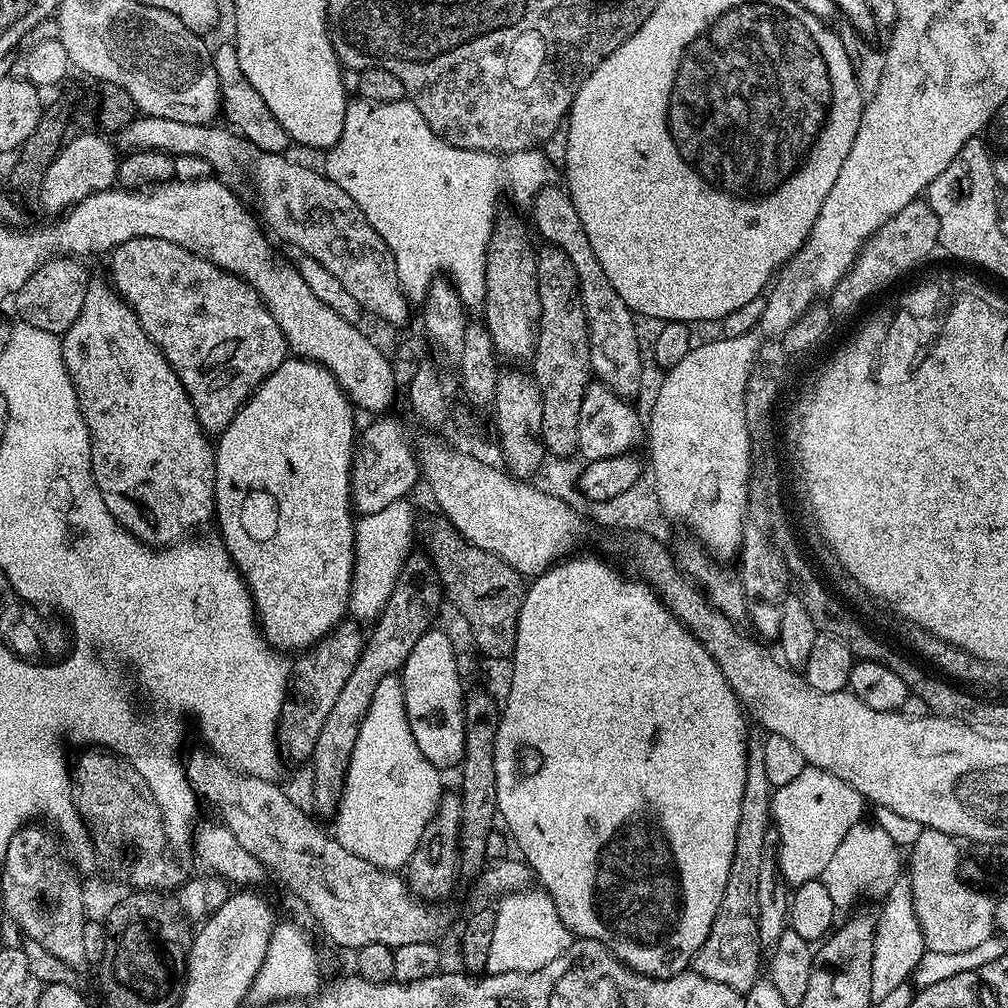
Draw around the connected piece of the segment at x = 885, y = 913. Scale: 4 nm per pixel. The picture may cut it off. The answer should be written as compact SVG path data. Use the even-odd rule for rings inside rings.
M901 874L884 896L884 906L878 911L874 959L871 963L871 998L883 1000L895 987L907 983L918 962L924 957L924 935L913 904L913 887L907 875Z

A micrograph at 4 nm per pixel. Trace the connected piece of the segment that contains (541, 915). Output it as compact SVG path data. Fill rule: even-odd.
M533 886L509 892L500 902L501 904L495 905L494 908L496 921L494 922L494 942L490 942L490 954L488 955L487 971L489 973L533 972L542 966L546 966L546 962L554 962L554 958L558 958L567 948L572 947L574 934L560 921L556 904L547 891Z

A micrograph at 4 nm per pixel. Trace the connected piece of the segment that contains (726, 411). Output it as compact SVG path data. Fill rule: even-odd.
M728 336L725 340L708 340L705 344L698 344L689 347L688 353L679 362L667 369L668 377L661 382L660 389L656 392L656 401L652 404L652 417L647 417L646 420L646 444L648 440L648 446L652 450L652 468L656 471L654 479L657 486L660 487L661 506L665 517L672 522L681 520L683 525L688 528L696 525L696 529L703 533L704 540L713 546L711 555L717 561L729 562L728 560L734 559L735 561L737 559L741 545L744 543L744 483L745 476L747 476L748 459L750 459L743 412L745 404L743 395L747 394L744 390L745 373L748 371L748 364L753 364L751 358L755 355L760 356L762 350L760 349L760 340L756 336Z

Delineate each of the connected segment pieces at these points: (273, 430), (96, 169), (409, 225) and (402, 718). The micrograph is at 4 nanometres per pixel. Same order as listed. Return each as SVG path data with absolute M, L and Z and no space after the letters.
M285 358L273 372L271 372L263 382L260 383L260 387L252 393L251 396L245 400L237 411L236 416L230 422L230 426L226 426L226 430L219 433L218 439L215 441L214 451L216 454L216 481L214 482L214 494L216 495L216 507L214 509L214 524L220 527L220 533L218 533L219 539L222 541L224 549L230 554L230 558L236 564L236 569L240 571L240 575L244 577L244 580L248 583L248 592L252 596L252 603L256 606L256 614L258 617L258 623L263 631L265 640L268 641L271 647L277 650L283 650L285 653L292 652L295 648L298 650L311 649L312 645L316 644L322 637L329 635L332 629L337 624L341 623L349 615L350 601L352 598L352 571L354 570L354 562L356 561L356 523L354 519L354 509L352 503L352 467L354 459L354 449L358 444L358 427L356 428L356 416L354 411L354 405L349 399L347 393L344 392L344 387L337 382L334 378L334 374L328 368L323 368L318 362L313 360L306 360L303 358Z
M84 132L73 140L71 137L60 149L60 153L52 159L51 164L44 168L40 207L45 213L63 214L95 192L106 192L117 183L118 155L116 156L111 142L108 141L111 139L107 135L99 135Z
M363 98L353 99L346 110L346 118L342 126L342 138L338 138L335 146L327 149L322 171L339 188L346 190L346 194L350 194L350 198L354 198L354 202L362 210L362 214L370 222L370 226L374 226L374 230L386 242L386 246L392 252L392 257L396 263L396 277L400 280L400 286L412 298L415 298L415 296L420 296L419 298L427 297L428 287L439 277L436 276L439 272L445 272L446 275L452 276L448 278L457 289L473 288L476 294L483 293L484 271L488 261L488 243L492 240L492 230L495 228L498 219L496 207L500 204L500 195L503 194L504 187L512 180L514 195L535 198L544 188L555 185L557 183L556 176L558 176L558 170L550 162L548 155L539 147L527 148L521 152L497 154L494 152L475 152L458 146L450 146L428 125L426 118L422 118L420 111L407 98L398 102L370 102Z
M388 692L388 700L372 700L372 704L380 704L380 708L370 706L362 722L358 742L354 742L354 754L350 758L344 793L334 817L334 835L337 842L346 846L346 850L358 854L358 858L366 858L366 862L379 868L400 870L407 865L414 850L420 845L426 826L440 807L442 772L426 759L422 750L418 750L418 742L414 742L414 734L406 718L403 695Z

